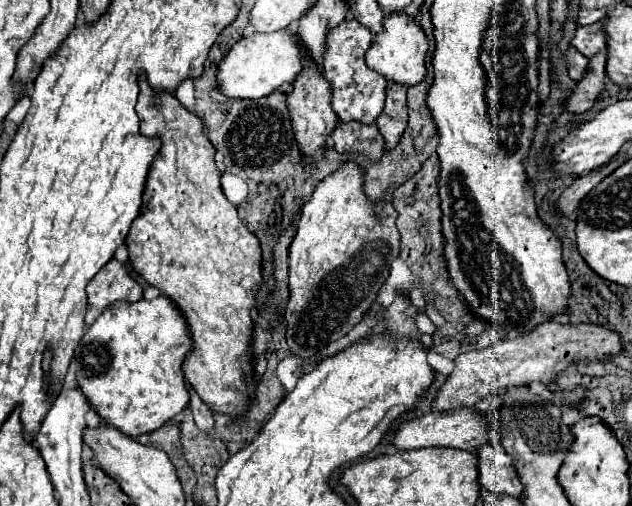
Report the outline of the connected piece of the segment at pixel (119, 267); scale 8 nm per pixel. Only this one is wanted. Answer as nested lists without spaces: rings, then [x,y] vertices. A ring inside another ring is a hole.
[[[111,259],[87,285],[87,297],[89,297],[89,307],[87,307],[87,317],[85,323],[87,327],[103,313],[105,307],[109,307],[115,301],[139,301],[143,299],[143,287],[131,277],[131,271],[127,263],[121,263],[117,259]]]

